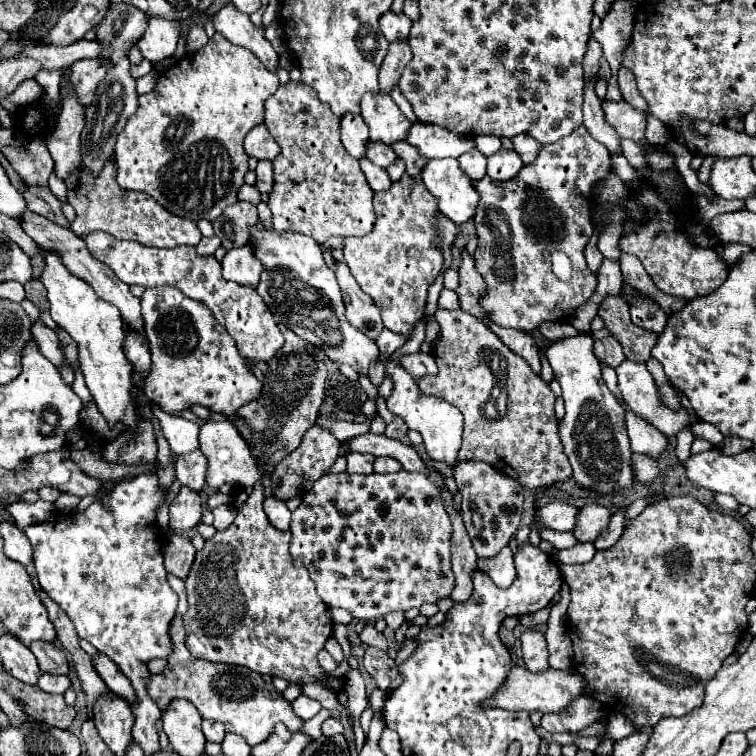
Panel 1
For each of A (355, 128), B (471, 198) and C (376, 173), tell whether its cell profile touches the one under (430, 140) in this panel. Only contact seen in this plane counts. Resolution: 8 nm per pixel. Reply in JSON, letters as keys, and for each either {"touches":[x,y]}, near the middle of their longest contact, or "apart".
{"A":"apart","B":{"touches":[442,158]},"C":"apart"}

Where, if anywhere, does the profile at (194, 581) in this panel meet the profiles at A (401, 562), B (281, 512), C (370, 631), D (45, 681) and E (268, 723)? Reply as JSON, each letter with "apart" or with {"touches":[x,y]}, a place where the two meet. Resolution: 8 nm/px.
{"A":{"touches":[307,571]},"B":{"touches":[271,521]},"C":"apart","D":"apart","E":{"touches":[211,661]}}

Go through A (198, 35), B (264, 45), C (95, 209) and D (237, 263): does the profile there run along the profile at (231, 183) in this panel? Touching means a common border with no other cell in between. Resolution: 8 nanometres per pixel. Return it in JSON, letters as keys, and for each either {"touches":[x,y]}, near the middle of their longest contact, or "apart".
{"A":{"touches":[200,48]},"B":{"touches":[248,49]},"C":{"touches":[148,194]},"D":"apart"}

